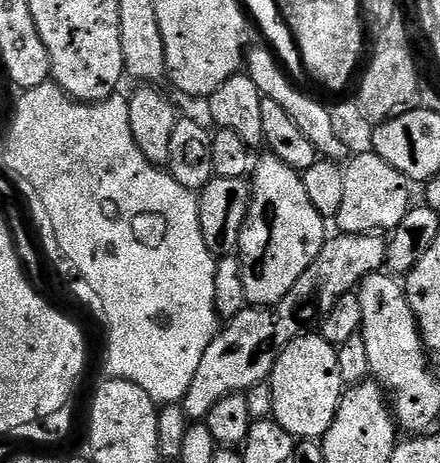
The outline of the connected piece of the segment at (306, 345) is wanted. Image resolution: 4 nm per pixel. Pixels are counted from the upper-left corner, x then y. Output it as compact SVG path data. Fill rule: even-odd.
M306 332L294 338L292 344L280 352L268 381L272 388L272 417L284 428L288 428L293 438L321 440L328 428L332 428L344 387L340 380L338 351L322 338L321 333Z

